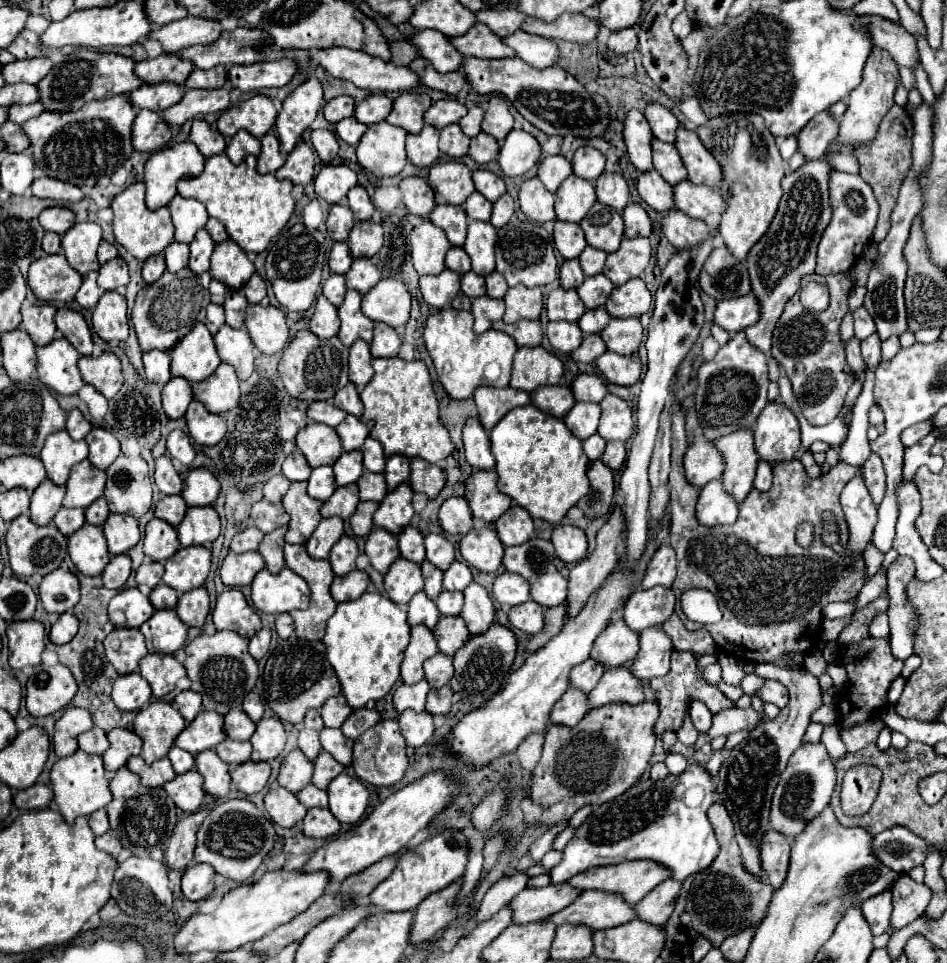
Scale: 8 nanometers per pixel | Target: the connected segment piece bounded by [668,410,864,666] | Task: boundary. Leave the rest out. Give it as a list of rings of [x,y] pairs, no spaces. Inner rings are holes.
[[[676,410],[672,412],[672,468],[670,468],[670,480],[668,480],[668,486],[670,486],[670,546],[676,550],[676,558],[678,558],[678,576],[672,584],[672,592],[676,596],[680,596],[686,588],[694,586],[694,588],[706,588],[710,590],[716,600],[718,600],[718,606],[720,610],[724,612],[724,618],[718,622],[718,624],[712,624],[712,638],[716,640],[718,648],[724,652],[724,654],[730,654],[730,656],[736,656],[740,658],[742,662],[772,662],[772,664],[778,664],[778,666],[798,666],[796,662],[788,660],[792,654],[796,652],[808,652],[816,640],[818,640],[818,634],[820,634],[820,620],[822,620],[822,606],[830,604],[830,602],[836,602],[836,600],[852,600],[858,590],[864,586],[864,562],[860,562],[860,566],[856,566],[856,570],[848,570],[848,566],[844,566],[844,562],[840,562],[840,558],[836,558],[836,552],[830,548],[830,546],[824,546],[824,542],[820,540],[820,528],[824,528],[824,520],[822,520],[822,514],[824,512],[830,512],[838,524],[838,534],[840,534],[840,544],[844,546],[844,542],[848,542],[848,528],[844,526],[844,516],[840,514],[840,492],[844,488],[844,484],[848,482],[848,478],[852,478],[852,474],[856,474],[856,466],[848,466],[848,464],[842,464],[838,462],[826,476],[820,476],[812,482],[806,482],[806,472],[804,472],[804,466],[800,460],[790,460],[790,462],[778,462],[774,466],[774,484],[768,492],[758,492],[756,488],[752,488],[752,492],[748,494],[748,498],[740,504],[740,514],[738,514],[738,522],[734,522],[732,526],[716,526],[712,530],[708,530],[706,526],[700,526],[696,524],[696,516],[694,516],[694,508],[696,508],[696,498],[700,494],[700,488],[696,486],[688,486],[686,478],[684,478],[684,468],[682,468],[682,458],[684,458],[684,452],[688,448],[688,440],[686,440],[686,432],[684,432],[684,412],[682,410]],[[802,520],[810,520],[812,524],[816,524],[816,536],[818,540],[814,542],[812,548],[800,548],[796,544],[796,538],[794,538],[794,532],[796,532],[796,524],[802,522]]]

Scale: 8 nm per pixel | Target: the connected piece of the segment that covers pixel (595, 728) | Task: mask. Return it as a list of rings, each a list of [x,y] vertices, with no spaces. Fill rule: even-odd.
[[[642,702],[640,706],[602,706],[600,710],[588,712],[572,730],[564,730],[564,726],[550,726],[542,748],[542,758],[532,772],[532,782],[528,790],[528,798],[542,806],[542,816],[534,820],[534,826],[552,826],[560,822],[560,818],[570,818],[586,804],[600,806],[612,802],[628,788],[632,788],[652,758],[656,742],[652,726],[656,722],[656,714],[656,702]]]

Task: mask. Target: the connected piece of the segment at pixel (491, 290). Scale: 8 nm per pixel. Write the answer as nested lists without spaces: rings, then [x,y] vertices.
[[[500,272],[488,274],[488,278],[486,278],[486,294],[490,298],[504,298],[506,290],[508,290],[508,284],[506,284],[506,280],[504,280],[504,276]]]

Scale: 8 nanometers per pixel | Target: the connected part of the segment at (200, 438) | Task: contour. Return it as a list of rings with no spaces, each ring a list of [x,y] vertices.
[[[192,402],[186,410],[186,422],[190,436],[200,446],[216,446],[226,434],[226,422],[222,414],[208,412],[202,402]]]

